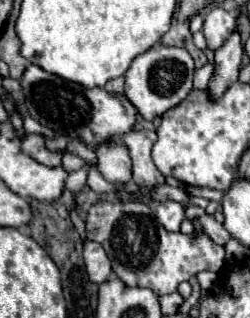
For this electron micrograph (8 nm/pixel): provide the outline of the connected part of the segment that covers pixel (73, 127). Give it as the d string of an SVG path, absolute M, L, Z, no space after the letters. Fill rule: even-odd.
M30 65L24 75L22 75L22 93L26 97L26 109L30 113L32 119L36 119L38 123L50 127L52 131L56 131L56 135L62 135L62 137L68 137L68 139L82 139L88 147L96 147L98 143L104 143L108 139L116 139L120 135L124 135L126 131L132 129L134 121L136 121L136 107L124 97L124 95L112 95L100 87L94 87L94 89L86 89L78 83L72 83L72 81L66 81L58 75L52 75L52 73L46 73L42 67L38 65Z

